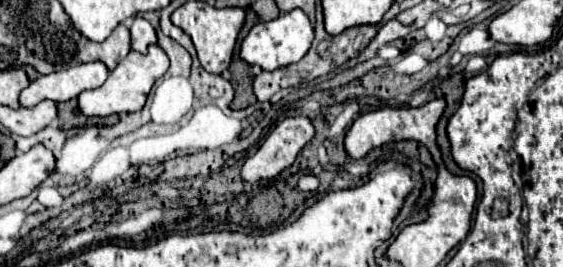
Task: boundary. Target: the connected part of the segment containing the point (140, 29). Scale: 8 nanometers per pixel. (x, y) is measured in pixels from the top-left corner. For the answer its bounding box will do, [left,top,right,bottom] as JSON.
[130,16,156,54]

